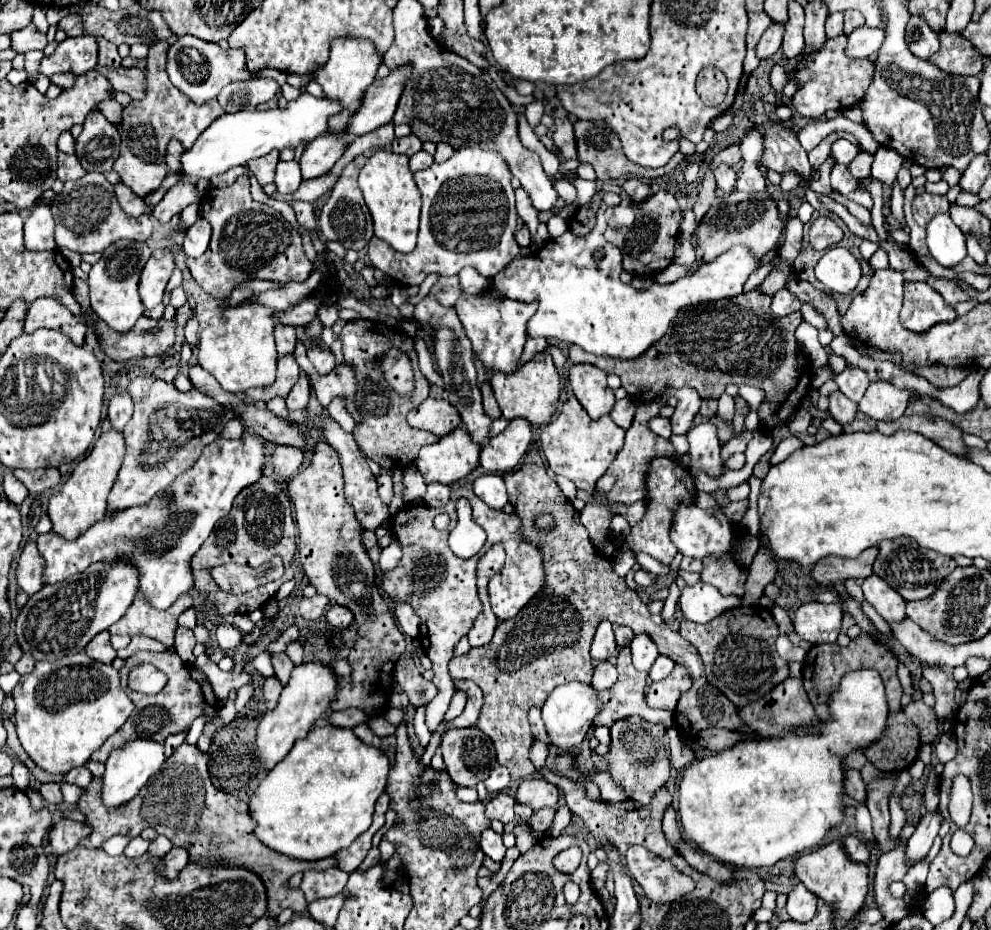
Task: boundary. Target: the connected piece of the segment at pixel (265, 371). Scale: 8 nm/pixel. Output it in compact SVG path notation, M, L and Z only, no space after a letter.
M307 297L297 307L287 309L279 315L269 315L269 309L263 305L241 303L237 307L225 309L223 317L211 317L209 325L201 331L199 337L199 365L211 373L219 385L229 393L241 393L251 387L265 387L275 381L277 373L277 351L273 329L277 321L289 325L307 325L315 319L315 311L321 305L319 299Z

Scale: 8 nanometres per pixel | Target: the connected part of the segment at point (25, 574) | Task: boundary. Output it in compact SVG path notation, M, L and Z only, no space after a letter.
M29 539L23 553L21 553L19 567L17 567L19 589L23 589L27 595L37 593L43 587L41 575L43 575L43 557L37 553L35 541Z

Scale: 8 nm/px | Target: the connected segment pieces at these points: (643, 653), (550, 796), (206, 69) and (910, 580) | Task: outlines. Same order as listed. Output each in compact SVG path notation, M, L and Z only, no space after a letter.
M643 633L633 637L633 641L631 641L631 653L633 653L633 665L635 665L635 669L645 671L645 673L649 673L651 665L655 663L655 659L659 655L655 643L651 643L651 639L647 635L643 635Z
M545 777L537 779L523 779L517 791L517 803L529 805L533 811L543 809L543 807L555 807L561 797L561 791L557 785L549 783Z
M191 35L177 37L177 41L169 47L169 63L167 63L167 73L171 83L183 91L187 97L191 97L193 103L203 105L209 99L215 99L219 91L233 83L233 81L243 81L255 77L245 65L245 51L243 49L227 49L223 51L217 43L203 41Z
M893 539L893 541L883 541L879 545L879 557L873 565L873 571L885 579L891 587L895 587L895 591L899 591L899 595L903 595L903 599L907 601L917 601L917 599L927 599L931 597L931 593L935 591L935 587L939 587L939 583L955 569L955 561L951 557L939 555L931 549L923 549L917 547L917 543L913 539Z

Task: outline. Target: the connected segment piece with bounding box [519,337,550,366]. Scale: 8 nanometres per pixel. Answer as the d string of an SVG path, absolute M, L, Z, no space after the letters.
M543 337L527 339L519 361L519 366L533 359L536 354L543 352L547 348L547 345L550 345L549 341Z

